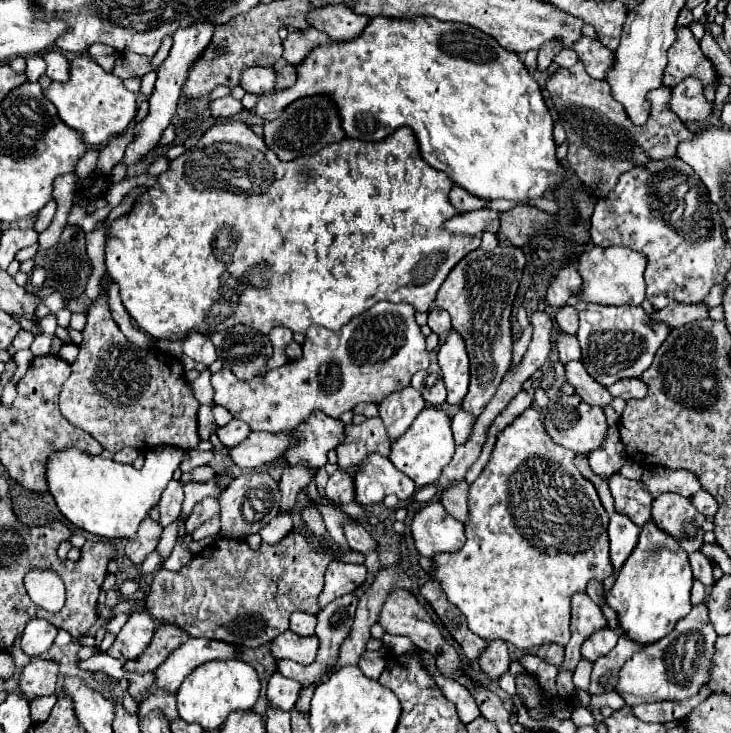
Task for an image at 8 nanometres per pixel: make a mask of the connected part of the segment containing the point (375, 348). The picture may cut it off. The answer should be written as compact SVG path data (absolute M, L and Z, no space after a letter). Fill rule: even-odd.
M378 301L362 315L354 317L340 331L330 331L320 325L312 325L306 331L304 351L300 359L294 359L278 369L268 371L264 377L254 377L250 381L238 381L232 371L226 367L218 373L212 373L212 389L216 405L226 407L234 419L240 419L250 425L252 431L268 431L268 433L286 433L292 431L298 423L308 419L308 415L316 409L322 409L326 415L338 419L344 411L350 411L358 403L382 403L384 397L404 389L410 385L410 379L416 371L426 369L430 365L430 355L426 351L424 335L414 321L414 307L406 303L388 303Z

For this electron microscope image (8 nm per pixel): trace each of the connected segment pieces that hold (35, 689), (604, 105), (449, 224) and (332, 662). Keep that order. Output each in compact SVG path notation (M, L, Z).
M32 659L20 671L18 689L28 701L32 701L34 697L42 697L42 695L54 695L56 677L58 677L58 663Z
M580 61L570 69L558 67L556 73L546 79L546 91L550 93L566 131L566 161L574 175L588 189L596 191L596 199L606 195L624 171L632 169L634 165L644 165L650 159L674 157L676 145L680 141L692 139L692 131L686 129L686 125L668 109L670 89L664 85L648 95L652 101L652 113L640 127L632 125L624 113L624 107L614 101L610 95L610 85L604 79L598 81L588 77Z
M488 207L470 211L470 213L460 213L452 219L446 221L446 229L454 233L464 233L464 235L476 235L476 233L496 233L500 227L500 215L498 211L492 211Z
M350 593L350 595L344 595L332 603L328 603L320 613L318 613L318 625L316 625L316 637L320 639L320 647L318 647L318 655L314 659L312 665L304 666L283 659L278 663L278 671L288 677L288 679L296 679L298 683L302 683L302 687L308 687L308 685L318 685L322 679L326 679L332 669L336 667L338 663L338 653L340 653L340 645L342 641L348 637L350 629L352 629L352 623L354 623L354 611L356 611L356 605L358 605L358 599Z

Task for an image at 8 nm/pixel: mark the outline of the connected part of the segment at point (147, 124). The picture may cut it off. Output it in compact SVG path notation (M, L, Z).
M192 23L192 27L180 27L180 31L176 31L174 35L174 45L170 49L170 55L166 57L166 61L160 65L160 71L158 71L158 79L156 79L156 87L154 87L154 93L152 97L148 99L150 103L150 113L148 117L136 125L136 139L128 145L126 149L126 155L124 155L124 163L126 165L134 165L138 163L148 151L152 151L162 135L162 131L170 125L170 119L174 117L176 113L176 103L180 99L180 89L182 89L182 83L184 79L188 77L192 65L196 63L196 59L200 57L200 53L208 47L210 39L212 39L212 33L214 33L214 27L212 23Z

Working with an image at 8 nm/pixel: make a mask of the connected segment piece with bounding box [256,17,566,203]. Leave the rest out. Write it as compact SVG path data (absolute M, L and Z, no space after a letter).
M432 17L370 19L364 35L358 35L352 43L332 41L330 45L314 47L308 59L296 67L296 83L292 87L258 99L256 117L282 111L296 99L312 95L332 95L332 103L340 107L344 135L350 139L382 141L388 135L388 127L392 131L402 125L412 127L424 161L444 171L456 185L480 199L514 199L526 203L532 197L542 197L552 191L566 175L556 159L552 117L538 83L516 53L500 47L494 37L466 23L438 21Z

